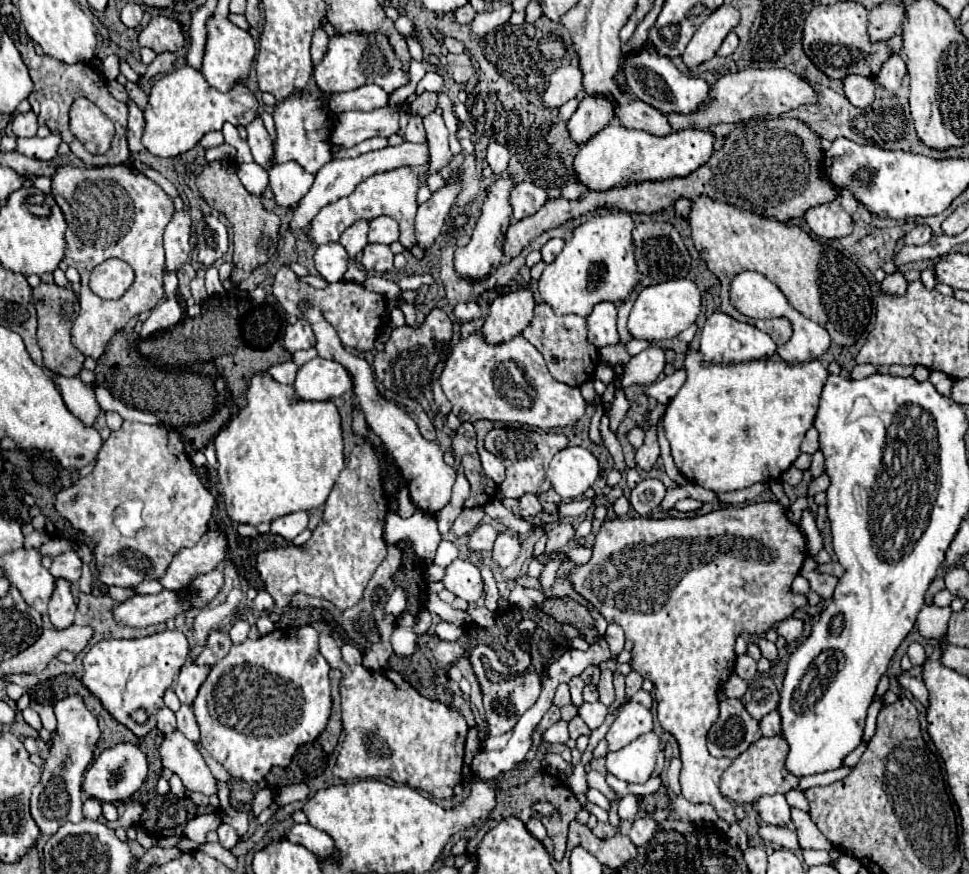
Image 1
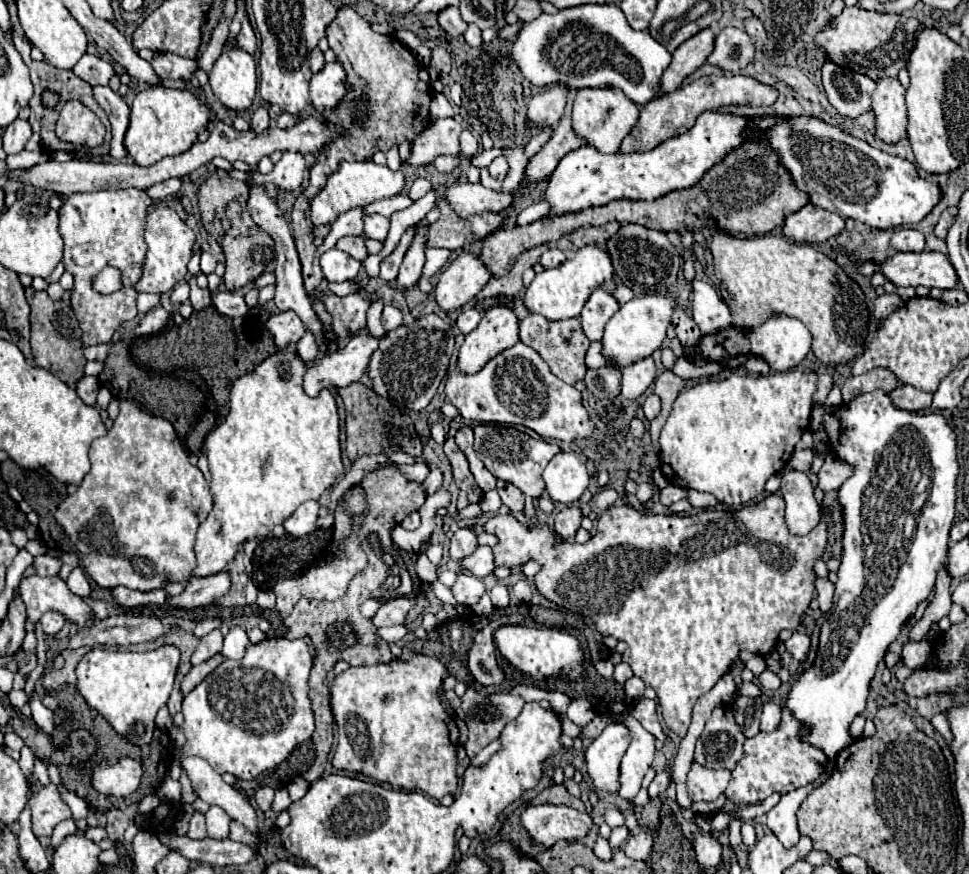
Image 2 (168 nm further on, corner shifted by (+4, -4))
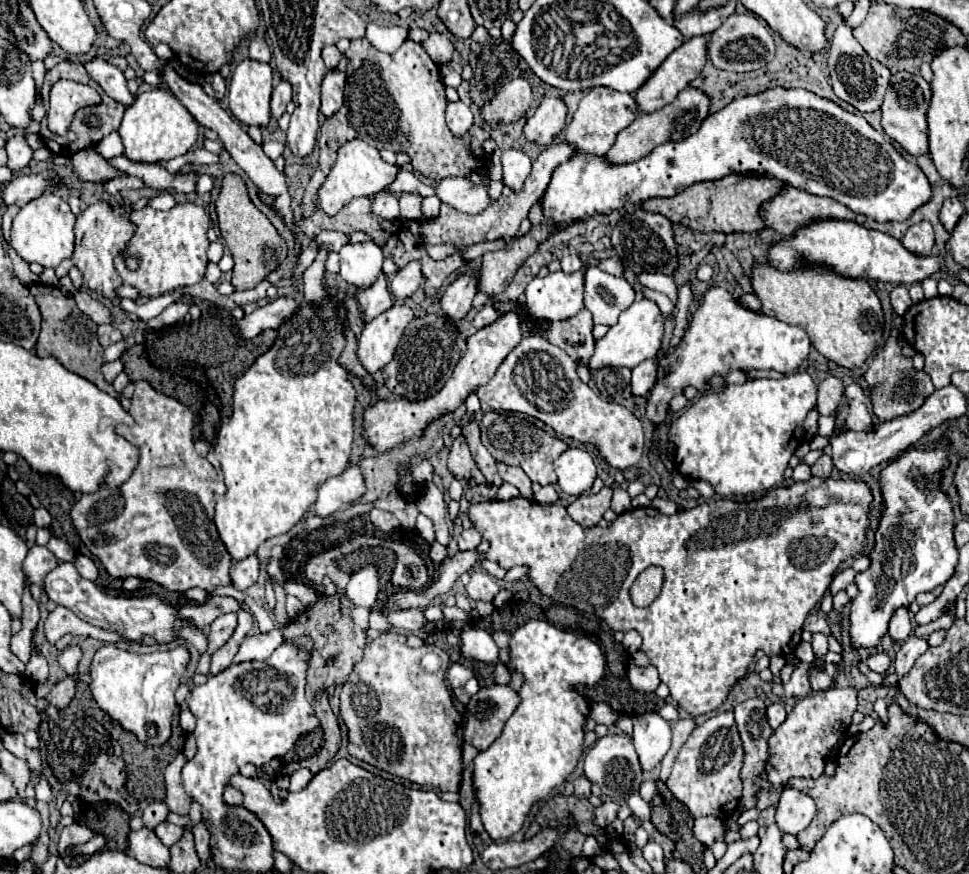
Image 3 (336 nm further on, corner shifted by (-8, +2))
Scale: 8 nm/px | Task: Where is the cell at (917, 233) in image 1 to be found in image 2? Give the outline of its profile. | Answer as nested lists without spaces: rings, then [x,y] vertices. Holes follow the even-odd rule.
[[[904,228],[892,236],[890,244],[898,252],[922,252],[924,250],[924,234],[914,228]]]

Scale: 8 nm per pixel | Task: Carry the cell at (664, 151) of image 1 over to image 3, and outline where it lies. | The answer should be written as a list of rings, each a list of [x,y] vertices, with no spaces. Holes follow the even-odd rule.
[[[768,88],[764,92],[732,100],[722,110],[710,114],[702,128],[680,140],[656,146],[648,156],[632,164],[606,164],[600,156],[572,156],[560,164],[542,196],[542,214],[554,222],[576,222],[596,214],[612,214],[630,204],[642,204],[650,198],[666,198],[682,192],[696,182],[718,180],[728,174],[766,174],[788,186],[800,188],[816,196],[828,196],[850,208],[854,214],[864,214],[876,222],[908,220],[914,208],[930,200],[930,182],[924,172],[906,160],[892,146],[886,134],[876,132],[860,114],[840,108],[804,88]]]

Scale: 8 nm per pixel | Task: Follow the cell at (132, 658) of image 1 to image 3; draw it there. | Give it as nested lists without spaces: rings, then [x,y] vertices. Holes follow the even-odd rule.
[[[102,646],[90,666],[90,692],[96,704],[116,720],[124,730],[138,736],[140,742],[162,746],[172,734],[172,716],[176,708],[174,692],[180,684],[190,660],[190,653],[184,646],[172,650],[156,650],[150,654],[130,654],[112,646]]]

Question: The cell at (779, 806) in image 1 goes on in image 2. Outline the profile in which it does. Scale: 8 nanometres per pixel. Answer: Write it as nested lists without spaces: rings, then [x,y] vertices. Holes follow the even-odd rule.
[[[794,790],[766,814],[766,826],[776,834],[776,838],[784,844],[784,848],[792,848],[798,844],[800,832],[796,826],[796,810],[802,804],[802,790]]]

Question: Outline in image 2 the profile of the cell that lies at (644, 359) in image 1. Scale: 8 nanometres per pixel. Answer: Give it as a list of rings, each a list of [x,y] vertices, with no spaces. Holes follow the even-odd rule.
[[[642,358],[622,368],[622,398],[640,398],[656,378],[654,358]]]

